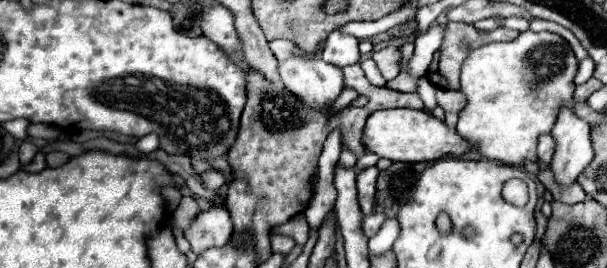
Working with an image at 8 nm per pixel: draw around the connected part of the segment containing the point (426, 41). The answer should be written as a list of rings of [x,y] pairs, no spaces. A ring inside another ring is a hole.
[[[436,24],[428,32],[424,32],[424,34],[420,34],[416,38],[416,42],[414,42],[414,46],[416,46],[414,48],[414,56],[412,56],[410,64],[408,64],[410,74],[414,74],[418,78],[422,78],[426,74],[426,68],[432,62],[434,52],[442,44],[442,32],[444,32],[444,24]]]

